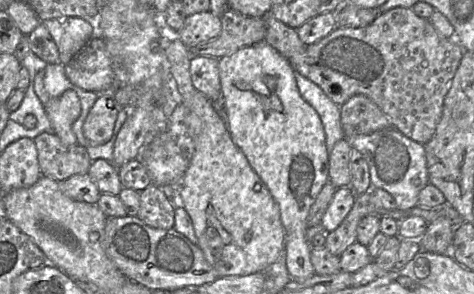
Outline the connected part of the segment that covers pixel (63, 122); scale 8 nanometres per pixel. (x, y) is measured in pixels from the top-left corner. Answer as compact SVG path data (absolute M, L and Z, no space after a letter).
M45 69L35 75L34 90L43 103L51 124L51 131L56 134L64 145L77 144L72 125L80 115L81 107L77 94L67 90L61 96L51 98L44 89Z

